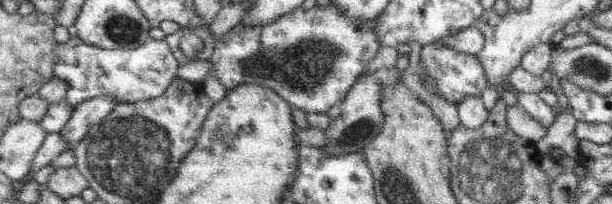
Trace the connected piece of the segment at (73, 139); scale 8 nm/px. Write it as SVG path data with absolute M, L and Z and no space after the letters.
M99 96L83 102L73 110L71 122L60 133L65 134L63 138L74 148L84 138L87 138L91 132L91 127L103 122L103 119L113 113L113 109L119 103L123 102L113 98L113 96Z

